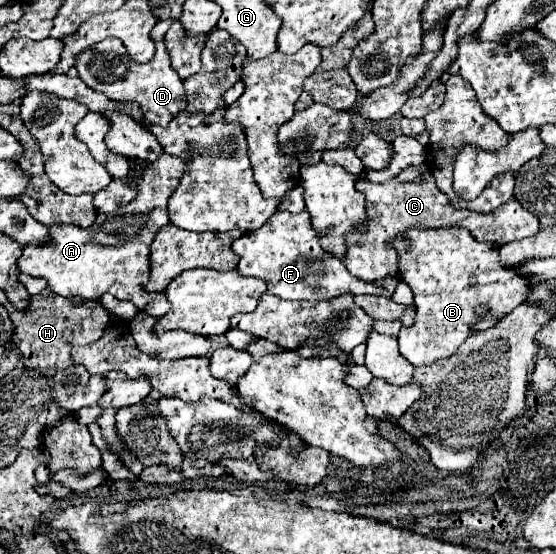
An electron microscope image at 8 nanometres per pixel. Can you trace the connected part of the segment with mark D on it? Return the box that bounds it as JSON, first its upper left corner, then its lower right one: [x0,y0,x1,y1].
[75,21,187,125]

